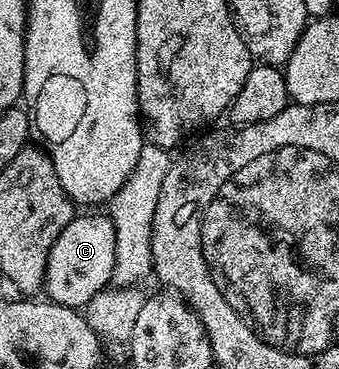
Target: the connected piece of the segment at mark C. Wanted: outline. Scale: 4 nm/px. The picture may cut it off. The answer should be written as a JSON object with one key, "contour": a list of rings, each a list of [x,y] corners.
{"contour":[[[104,212],[80,213],[73,216],[70,224],[62,228],[58,240],[54,240],[44,277],[47,297],[53,302],[73,308],[87,307],[91,303],[88,301],[98,297],[103,292],[104,285],[112,282],[114,272],[116,236],[111,217]]]}

